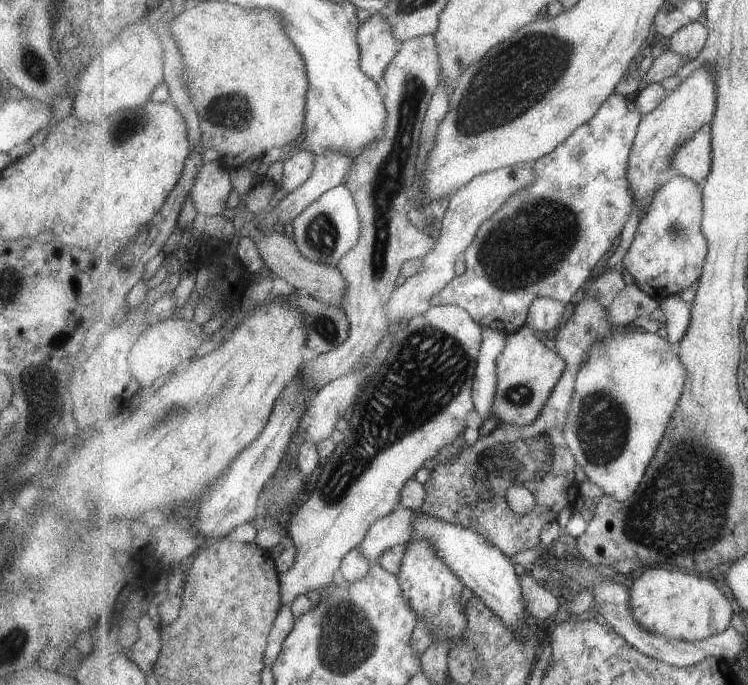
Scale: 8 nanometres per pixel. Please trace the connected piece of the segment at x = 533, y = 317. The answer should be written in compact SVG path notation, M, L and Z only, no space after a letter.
M538 298L531 305L526 325L535 332L551 332L559 328L565 316L566 304L550 298Z

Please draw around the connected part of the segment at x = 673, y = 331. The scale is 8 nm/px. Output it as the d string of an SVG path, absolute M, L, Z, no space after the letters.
M671 295L660 302L660 310L666 317L666 328L669 330L669 342L678 344L686 336L693 316L693 305L685 302L679 295Z

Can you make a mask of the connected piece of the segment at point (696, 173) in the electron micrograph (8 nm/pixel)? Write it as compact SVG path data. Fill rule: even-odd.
M707 123L693 135L673 157L672 170L688 176L700 185L712 171L712 123Z

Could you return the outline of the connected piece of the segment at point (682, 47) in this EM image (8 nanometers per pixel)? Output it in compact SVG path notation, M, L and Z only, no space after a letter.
M701 19L690 22L670 38L671 52L683 55L688 62L696 59L705 48L710 30Z

